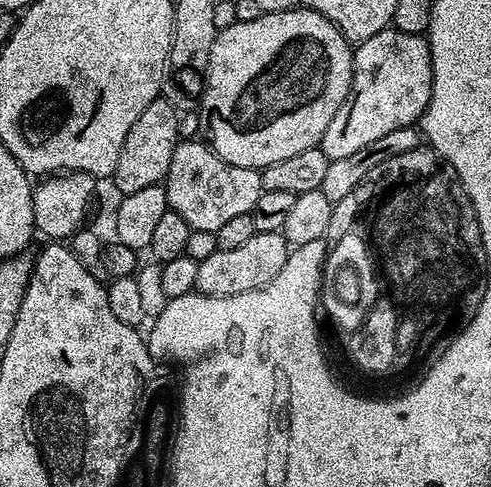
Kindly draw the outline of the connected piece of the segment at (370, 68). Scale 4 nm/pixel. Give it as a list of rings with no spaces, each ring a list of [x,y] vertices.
[[[395,28],[378,32],[355,47],[350,69],[352,89],[349,90],[342,108],[334,112],[334,120],[330,120],[330,128],[326,128],[318,147],[330,160],[351,156],[361,148],[366,148],[366,144],[374,144],[374,140],[390,136],[390,132],[398,128],[419,123],[423,119],[424,109],[432,98],[432,53],[424,34],[411,34]]]

